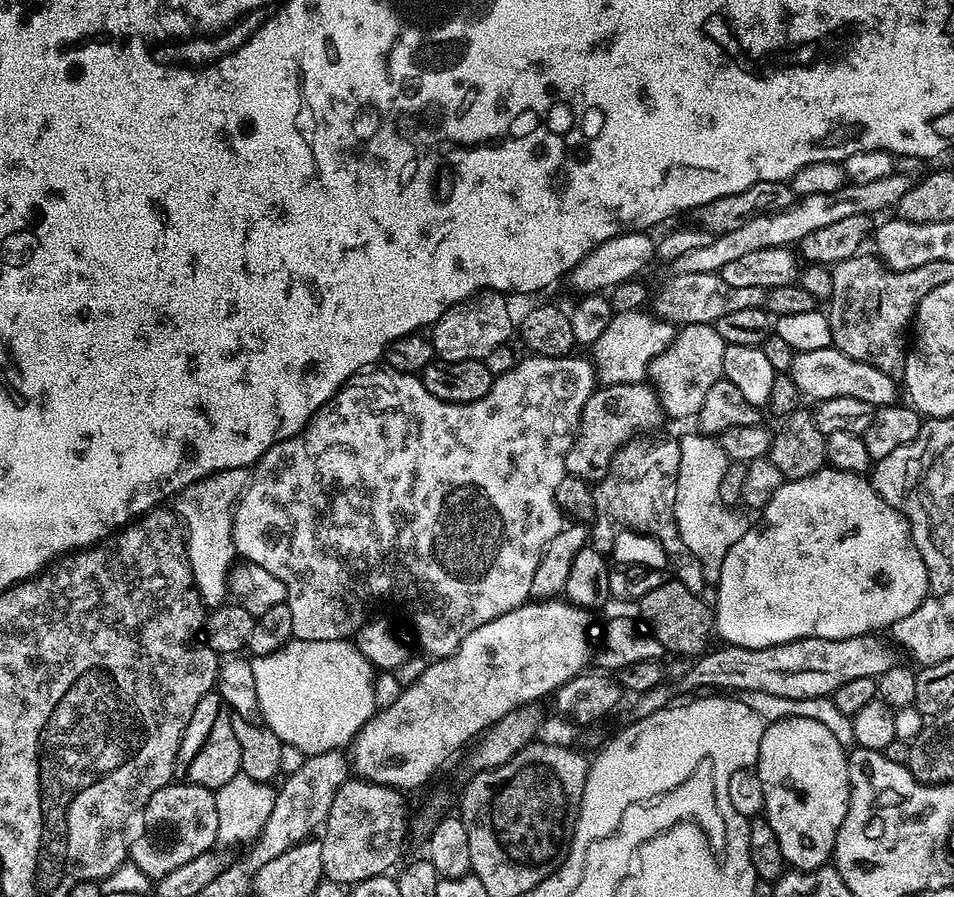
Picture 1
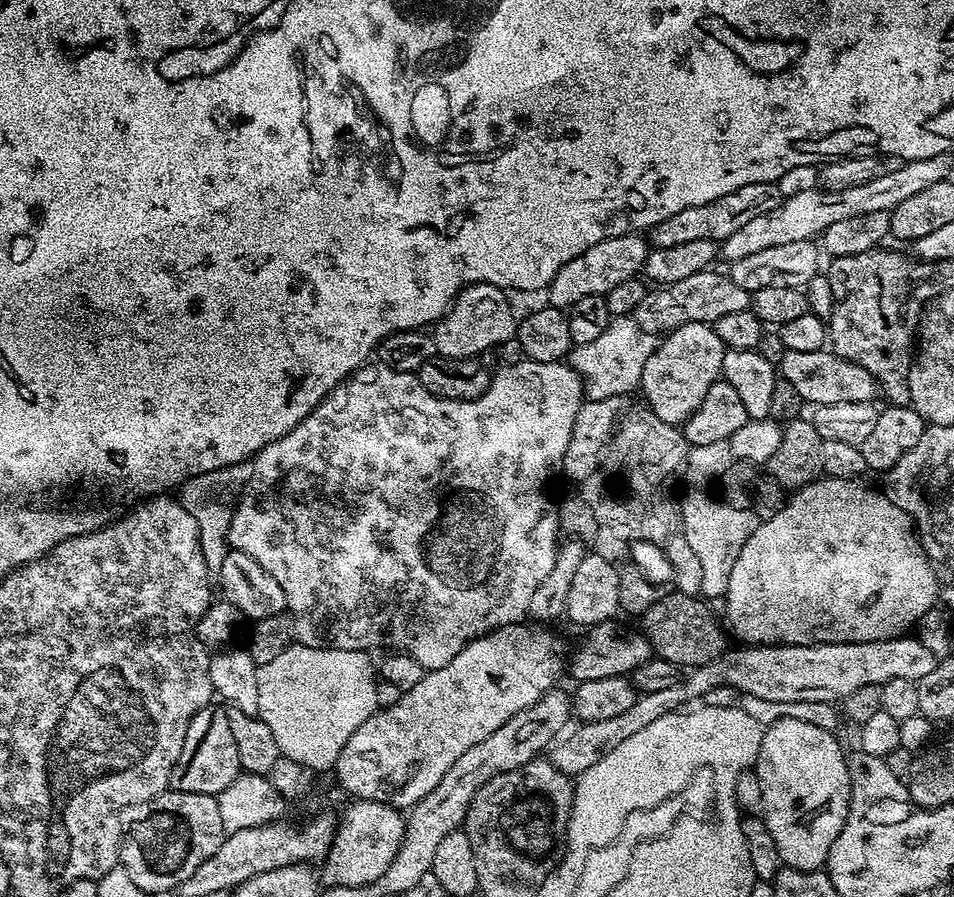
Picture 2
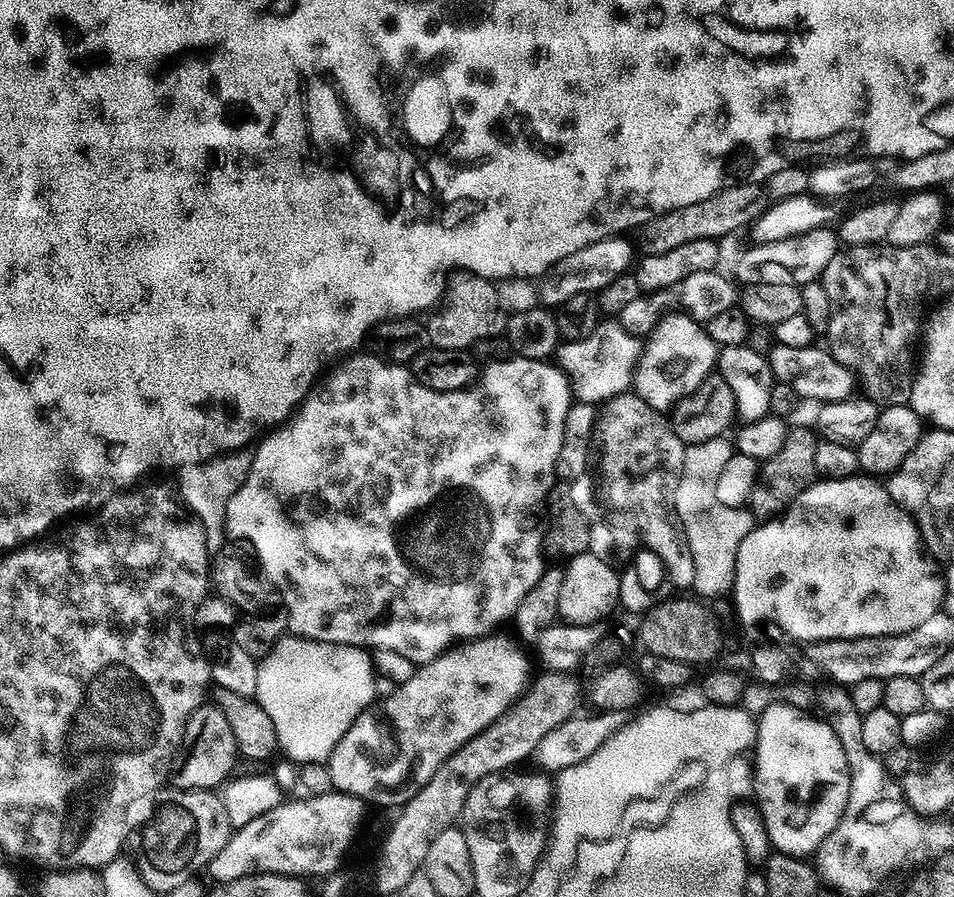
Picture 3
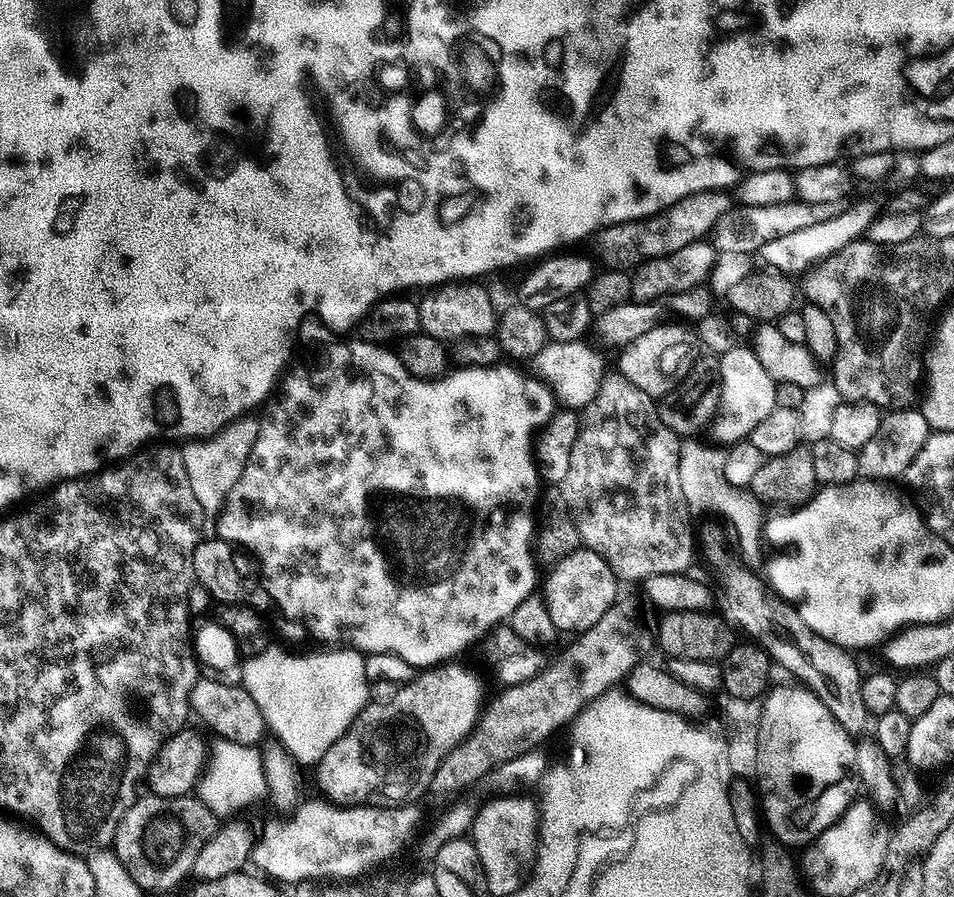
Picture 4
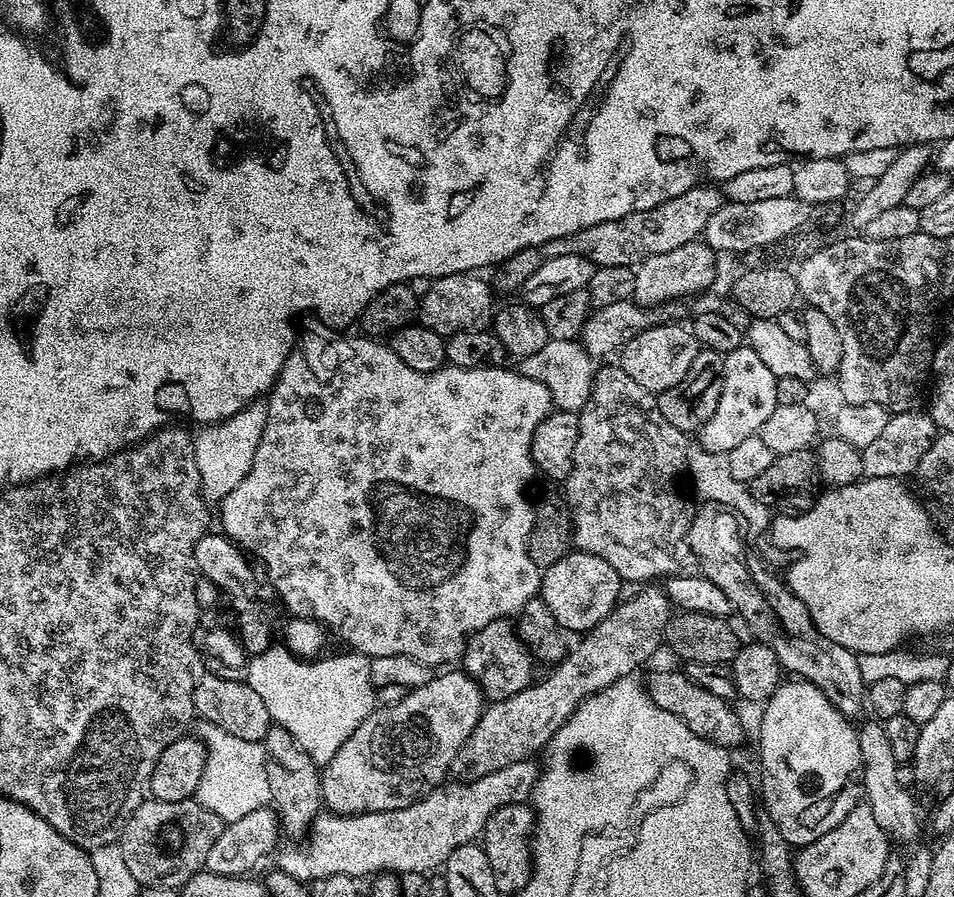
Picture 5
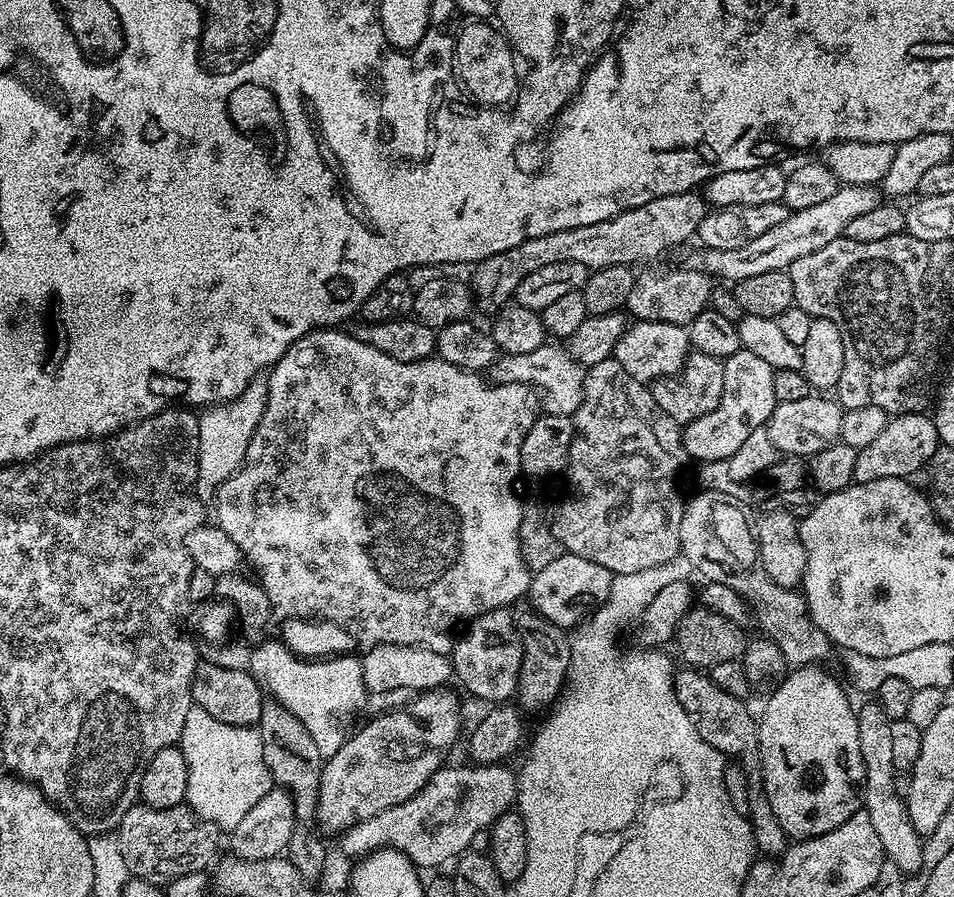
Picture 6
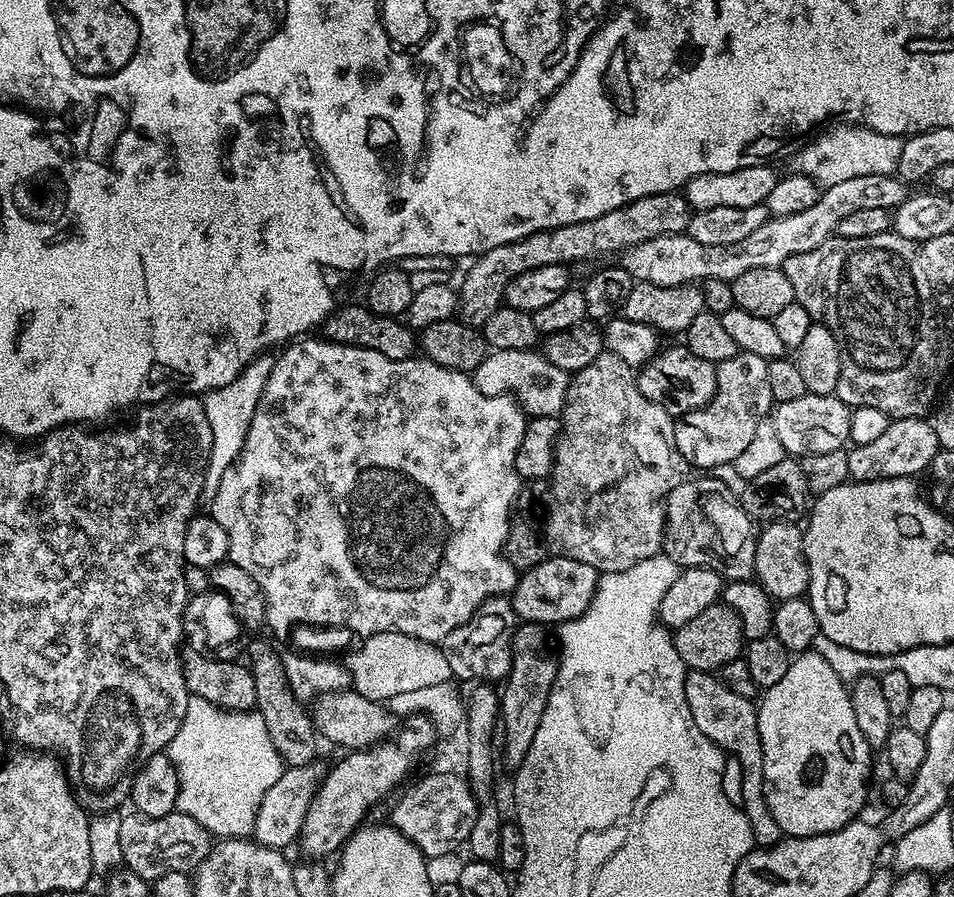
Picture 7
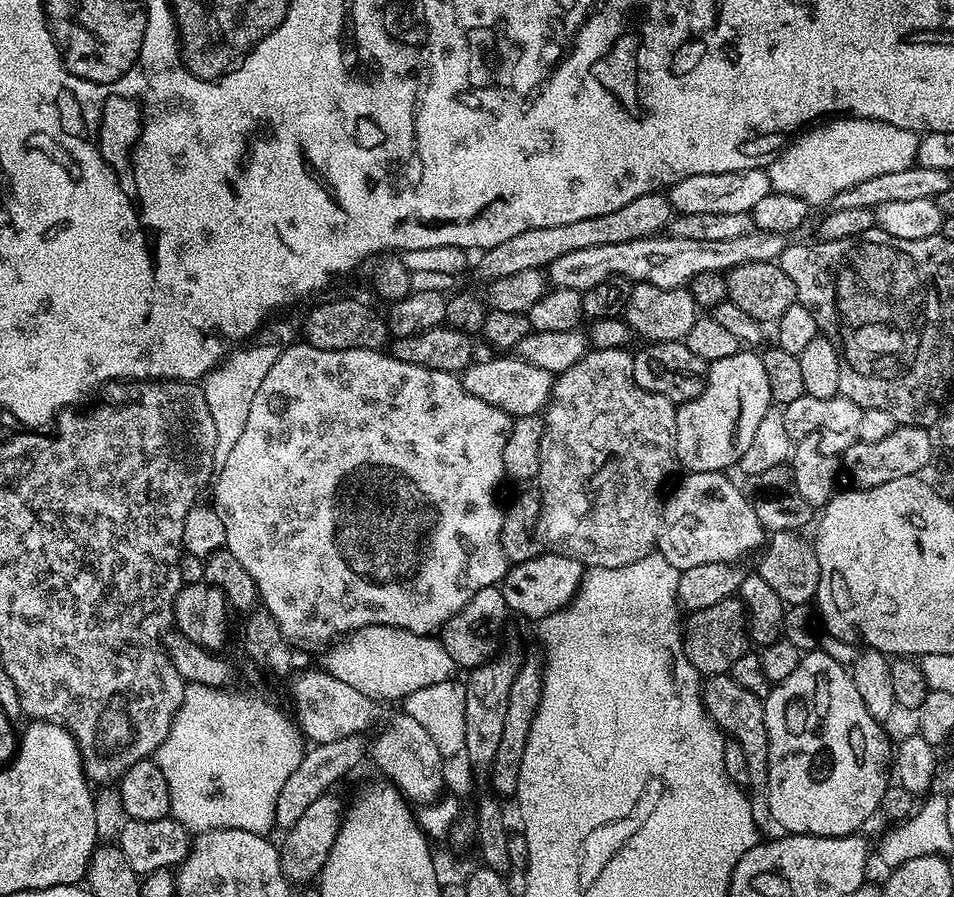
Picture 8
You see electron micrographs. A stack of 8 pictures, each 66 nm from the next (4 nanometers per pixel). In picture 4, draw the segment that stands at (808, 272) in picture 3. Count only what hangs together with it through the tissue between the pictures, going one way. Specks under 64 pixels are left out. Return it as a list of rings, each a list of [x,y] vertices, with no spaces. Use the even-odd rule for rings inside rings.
[[[860,200],[857,204],[852,203],[845,207],[838,218],[826,218],[826,222],[817,222],[815,226],[806,226],[803,230],[794,230],[794,234],[782,234],[782,238],[774,238],[766,242],[758,253],[765,269],[779,272],[789,278],[800,278],[809,270],[821,264],[826,258],[830,258],[842,246],[861,239],[867,233],[869,225],[881,211],[880,204],[876,200]],[[797,276],[797,277],[796,277]]]

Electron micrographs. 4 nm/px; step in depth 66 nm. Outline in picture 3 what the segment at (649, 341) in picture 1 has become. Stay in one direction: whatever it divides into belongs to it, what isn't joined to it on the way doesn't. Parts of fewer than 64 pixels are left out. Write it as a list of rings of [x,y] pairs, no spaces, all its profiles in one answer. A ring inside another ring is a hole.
[[[604,318],[586,338],[561,343],[554,353],[554,360],[560,371],[568,377],[568,383],[572,386],[573,397],[582,404],[600,406],[605,400],[614,398],[632,388],[632,375],[636,372],[636,361],[640,358],[641,347],[641,341],[626,331],[620,325],[619,319]]]

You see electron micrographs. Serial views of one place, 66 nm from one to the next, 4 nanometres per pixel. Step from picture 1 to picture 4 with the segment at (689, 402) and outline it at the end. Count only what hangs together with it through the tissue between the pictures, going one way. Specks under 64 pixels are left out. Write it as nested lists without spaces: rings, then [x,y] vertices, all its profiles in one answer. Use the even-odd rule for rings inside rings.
[[[661,322],[654,326],[654,330],[646,330],[642,338],[634,338],[634,342],[623,345],[619,349],[619,375],[634,382],[638,390],[642,390],[650,397],[659,398],[670,394],[670,390],[674,390],[686,379],[698,359],[695,331],[691,327],[683,326],[688,327],[680,322]]]

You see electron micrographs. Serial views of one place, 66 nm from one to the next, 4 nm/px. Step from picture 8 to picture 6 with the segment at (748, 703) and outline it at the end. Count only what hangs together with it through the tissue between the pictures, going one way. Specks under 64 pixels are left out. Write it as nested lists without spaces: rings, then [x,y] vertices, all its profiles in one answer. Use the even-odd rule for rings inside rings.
[[[684,666],[673,675],[672,689],[690,722],[694,722],[694,730],[714,750],[718,750],[726,758],[743,764],[748,771],[748,793],[750,794],[750,810],[747,818],[752,827],[757,853],[768,858],[779,857],[788,847],[790,838],[782,830],[774,809],[770,807],[770,798],[764,793],[764,772],[760,769],[760,734],[758,720],[748,712],[745,701],[734,698],[734,694],[726,694],[722,686],[712,681],[711,675],[691,666]]]

